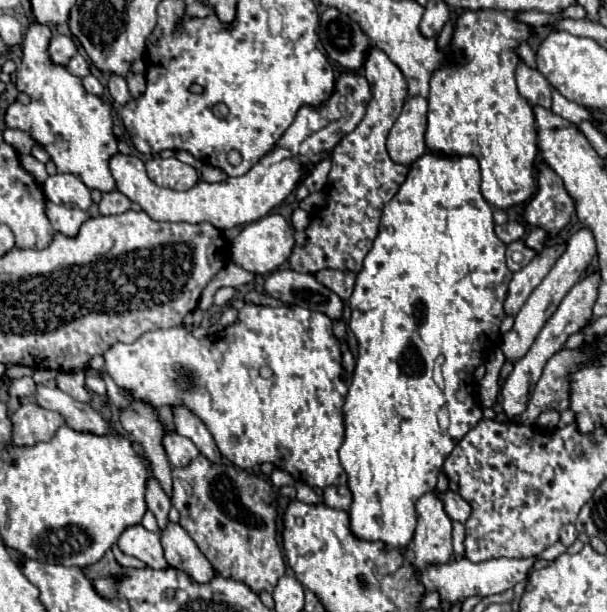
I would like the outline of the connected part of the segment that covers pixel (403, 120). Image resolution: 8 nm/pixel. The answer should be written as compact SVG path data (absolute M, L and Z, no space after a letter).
M409 97L387 137L387 151L391 159L403 165L417 161L427 151L425 129L427 129L427 99Z

